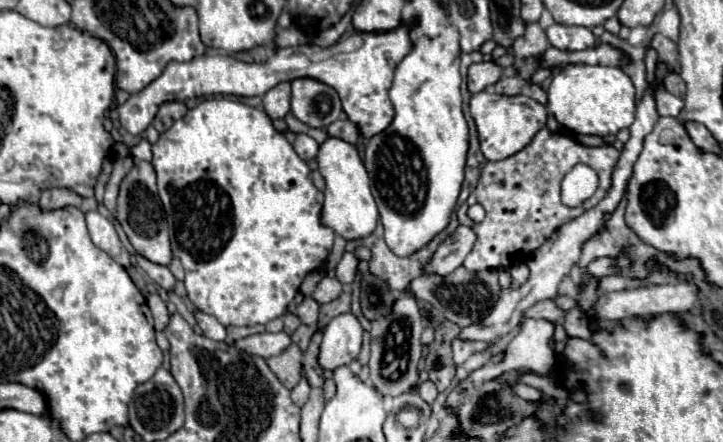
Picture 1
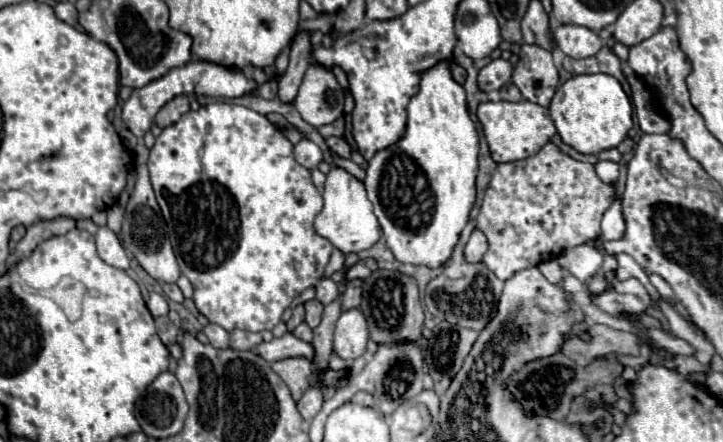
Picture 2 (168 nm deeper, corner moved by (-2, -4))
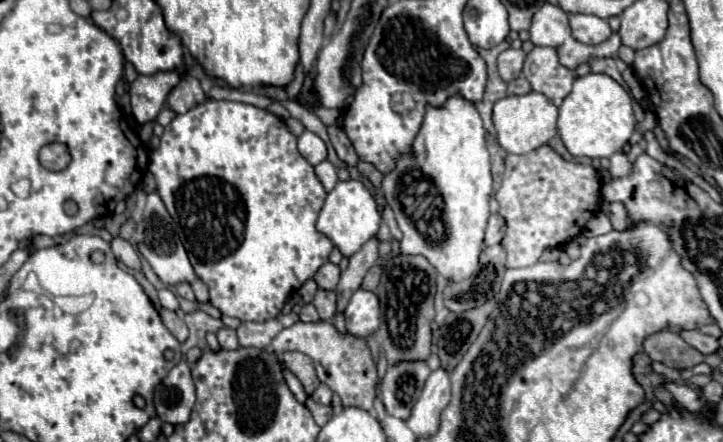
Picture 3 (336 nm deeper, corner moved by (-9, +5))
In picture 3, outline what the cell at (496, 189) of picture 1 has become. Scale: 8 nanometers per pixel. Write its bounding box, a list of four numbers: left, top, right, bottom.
[496,146,602,268]

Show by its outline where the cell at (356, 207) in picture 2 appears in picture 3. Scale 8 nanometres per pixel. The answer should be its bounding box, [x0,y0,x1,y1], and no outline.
[316,180,382,256]

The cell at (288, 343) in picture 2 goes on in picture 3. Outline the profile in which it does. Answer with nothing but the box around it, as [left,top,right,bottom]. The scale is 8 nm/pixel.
[272,322,376,410]

